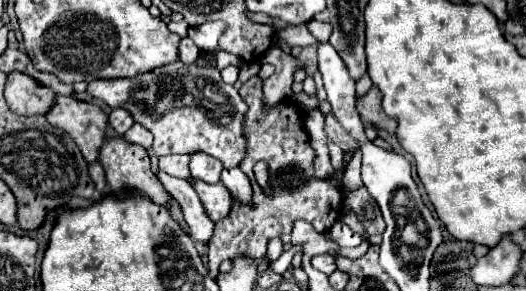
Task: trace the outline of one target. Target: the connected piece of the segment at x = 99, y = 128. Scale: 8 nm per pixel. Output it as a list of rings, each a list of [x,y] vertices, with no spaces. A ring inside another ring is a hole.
[[[57,96],[55,108],[47,114],[47,120],[63,128],[75,144],[79,144],[89,164],[97,162],[107,130],[107,114],[99,106],[75,100],[73,96]]]

